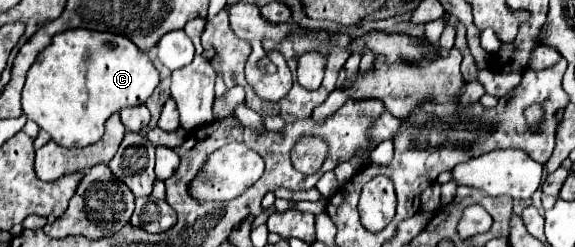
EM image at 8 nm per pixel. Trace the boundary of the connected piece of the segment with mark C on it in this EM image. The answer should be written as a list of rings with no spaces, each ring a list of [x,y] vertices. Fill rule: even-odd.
[[[69,29],[53,37],[53,43],[45,47],[25,77],[21,93],[23,115],[45,129],[51,139],[61,147],[87,147],[103,137],[105,121],[123,107],[143,105],[145,99],[159,85],[159,73],[145,53],[141,53],[131,39],[115,33],[99,33],[89,29]]]

